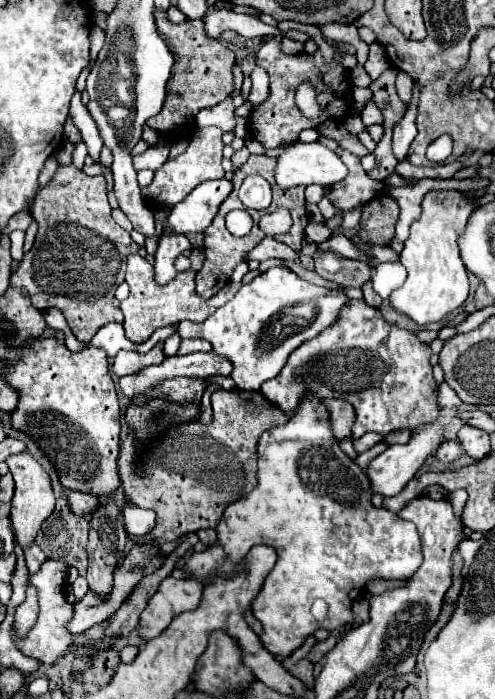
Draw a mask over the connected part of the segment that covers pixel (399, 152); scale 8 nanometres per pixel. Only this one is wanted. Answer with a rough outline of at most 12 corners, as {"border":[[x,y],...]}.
{"border":[[414,83],[412,101],[402,121],[394,127],[392,151],[406,159],[418,129],[416,107],[420,87]]}

